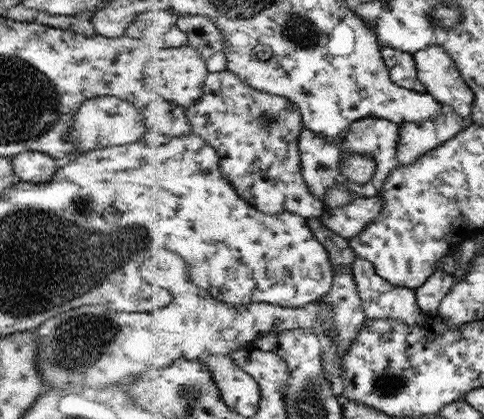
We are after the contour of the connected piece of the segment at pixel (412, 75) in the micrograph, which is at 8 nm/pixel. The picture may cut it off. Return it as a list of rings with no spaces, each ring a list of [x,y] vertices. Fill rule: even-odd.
[[[390,46],[383,47],[383,54],[394,82],[398,86],[406,87],[408,90],[418,91],[419,93],[426,93],[426,86],[417,76],[416,60],[413,54],[406,51],[390,48]]]

